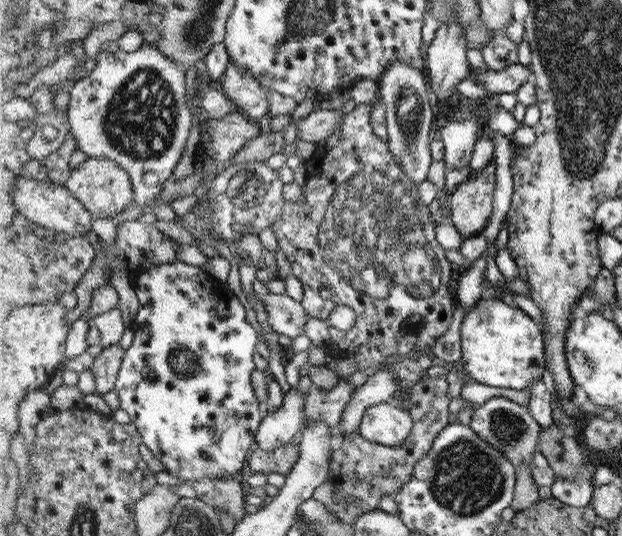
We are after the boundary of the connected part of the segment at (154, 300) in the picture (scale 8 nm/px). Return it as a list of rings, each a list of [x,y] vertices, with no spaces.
[[[181,260],[152,266],[150,270],[146,270],[139,276],[139,279],[134,282],[134,287],[140,298],[140,310],[132,326],[135,337],[126,352],[124,365],[116,386],[121,400],[120,408],[128,412],[132,422],[135,422],[140,428],[145,444],[164,464],[165,470],[171,474],[192,484],[207,478],[227,479],[233,476],[238,478],[237,474],[243,470],[247,452],[249,452],[249,448],[253,444],[253,434],[249,434],[249,432],[255,432],[257,426],[262,424],[259,410],[257,410],[257,398],[255,398],[255,392],[253,392],[253,386],[251,386],[251,372],[255,370],[253,350],[255,350],[255,346],[259,342],[259,334],[247,322],[247,313],[246,308],[243,307],[243,300],[235,294],[235,310],[233,310],[233,306],[231,306],[233,304],[233,294],[231,294],[229,286],[225,286],[225,283],[213,279],[202,267]]]

